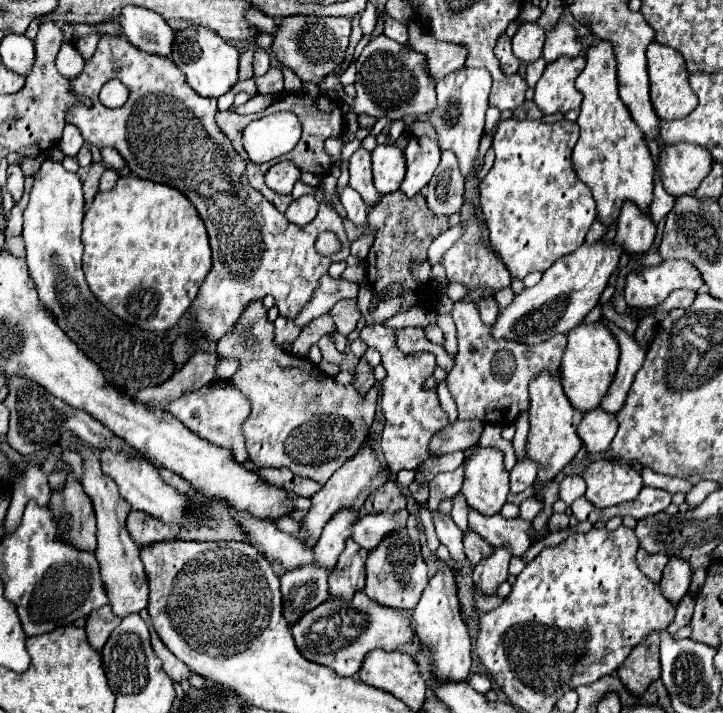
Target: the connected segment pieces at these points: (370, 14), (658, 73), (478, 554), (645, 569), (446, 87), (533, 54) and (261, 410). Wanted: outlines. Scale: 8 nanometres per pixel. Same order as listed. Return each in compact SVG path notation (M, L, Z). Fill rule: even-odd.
M369 2L365 12L359 16L359 24L361 24L361 30L363 30L363 36L371 36L373 30L375 30L375 24L377 24L377 16L375 16L375 6Z
M651 42L647 48L647 66L649 66L649 88L651 88L651 104L655 108L655 114L661 120L673 120L673 118L685 118L697 108L697 96L693 94L689 80L687 80L687 68L683 56L659 42Z
M465 532L465 554L467 554L467 560L475 566L479 564L479 560L483 560L483 556L489 556L491 552L491 544L487 544L479 534L475 532Z
M639 548L639 552L637 552L637 564L639 564L641 572L647 574L653 582L661 580L667 560L669 560L669 556L663 556L663 552L649 554L649 552L643 552L643 548Z
M459 68L437 82L437 108L431 112L431 118L429 118L429 122L435 126L439 134L439 148L455 152L461 172L465 176L465 198L469 198L475 206L479 202L477 178L469 178L469 172L473 168L473 162L479 150L479 140L483 136L489 90L491 90L491 74L487 70Z
M525 22L513 36L513 54L517 56L517 60L531 64L541 58L543 42L545 42L545 30L539 28L535 22Z
M255 300L243 310L235 332L217 342L221 358L239 358L241 368L231 382L253 404L251 416L243 424L249 460L259 468L289 468L293 474L311 478L323 486L341 464L357 454L369 436L375 418L377 388L359 396L353 386L343 386L325 376L311 360L275 346L273 338L275 326L267 318L263 300ZM243 332L247 336L239 340Z

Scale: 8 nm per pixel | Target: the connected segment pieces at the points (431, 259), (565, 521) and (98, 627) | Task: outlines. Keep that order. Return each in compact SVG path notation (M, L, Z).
M463 223L440 234L429 246L428 262L435 265L440 262L443 254L461 237L463 233Z
M553 514L547 522L547 532L557 532L557 530L565 530L569 526L569 518L567 514Z
M109 604L103 606L103 608L99 608L99 610L95 610L95 612L91 612L89 620L85 624L85 630L87 630L87 636L89 636L89 644L97 652L101 652L103 646L105 646L105 642L107 642L107 638L111 636L113 628L119 622L121 622L121 618L113 614L113 610L111 610Z

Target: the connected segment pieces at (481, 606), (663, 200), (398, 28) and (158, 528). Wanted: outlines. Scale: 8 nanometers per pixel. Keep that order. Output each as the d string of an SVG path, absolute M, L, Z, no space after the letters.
M475 592L475 598L477 598L477 610L479 612L491 612L491 610L495 610L501 602L501 598L499 596L493 596L493 598L487 598L487 596L481 596L481 592Z
M657 172L657 176L655 176L655 198L651 202L651 218L653 218L655 224L659 224L661 218L665 218L671 212L673 200L675 198L669 192L665 192L665 188L659 180L659 172Z
M387 16L385 20L385 32L383 32L387 38L399 42L399 44L409 44L409 36L407 36L407 26L401 24L399 20L393 20Z
M139 510L129 512L127 530L139 548L151 546L155 542L177 540L179 536L179 528L167 526L161 520L155 520L153 516L147 516L145 512L139 512Z

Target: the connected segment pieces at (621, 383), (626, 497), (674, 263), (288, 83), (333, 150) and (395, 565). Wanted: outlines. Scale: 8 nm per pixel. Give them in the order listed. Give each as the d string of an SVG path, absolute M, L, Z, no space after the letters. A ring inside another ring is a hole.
M603 320L603 322L615 334L619 348L621 348L621 358L619 358L619 368L617 368L615 380L611 382L611 388L607 392L607 398L601 400L601 408L611 414L617 414L619 408L623 408L623 404L625 404L625 396L631 388L631 382L633 382L633 376L637 374L637 368L645 360L645 350L635 342L633 336L627 336L613 322L607 322L607 320Z
M595 460L581 472L587 492L585 498L597 508L609 508L621 502L635 500L643 488L641 474L625 462Z
M665 260L659 266L629 272L625 302L633 308L655 308L673 290L689 288L697 292L703 284L697 268L687 260Z
M283 68L285 74L285 92L301 92L303 82L299 80L299 76L295 76L295 72L289 72L287 68Z
M329 138L324 142L325 151L331 156L333 163L338 165L341 161L341 150L343 148L343 140L341 138Z
M409 516L409 522L407 522L407 528L401 528L397 532L393 532L391 536L387 536L375 550L369 552L369 558L367 558L367 564L365 564L365 570L367 570L367 584L365 584L365 594L383 604L383 606L389 606L389 608L395 608L395 610L405 610L405 612L411 612L425 586L427 586L427 566L421 558L421 544L419 544L419 528L417 528L417 518Z

